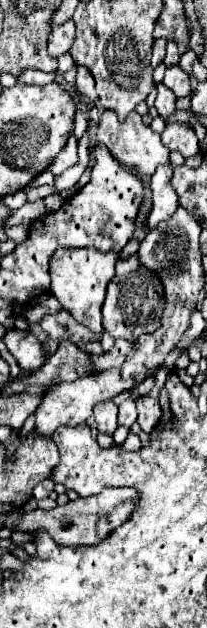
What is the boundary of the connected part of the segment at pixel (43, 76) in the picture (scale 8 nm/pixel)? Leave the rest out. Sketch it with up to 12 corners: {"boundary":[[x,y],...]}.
{"boundary":[[22,70],[18,80],[44,84],[54,80],[54,72]]}

